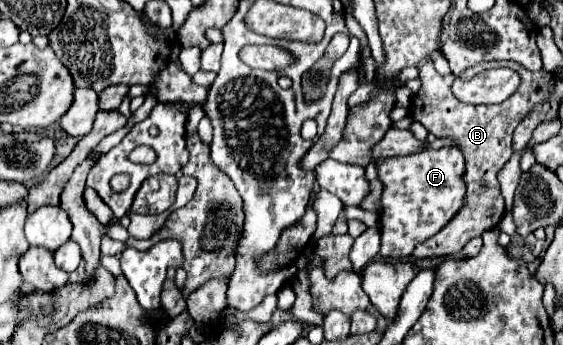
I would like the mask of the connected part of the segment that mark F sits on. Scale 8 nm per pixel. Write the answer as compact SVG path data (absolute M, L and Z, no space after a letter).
M441 147L407 157L379 159L377 167L379 179L385 185L381 197L381 255L403 259L409 257L419 243L441 231L455 211L459 211L465 195L465 159L457 147Z

